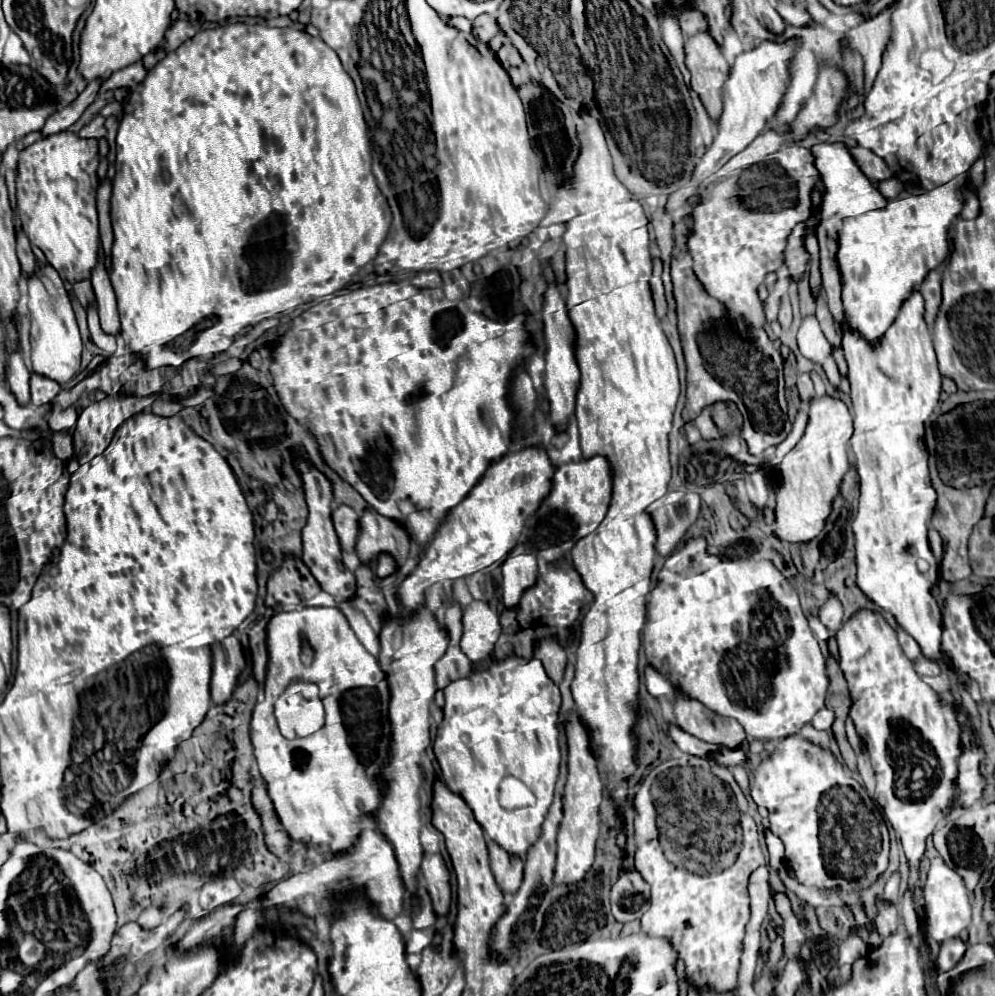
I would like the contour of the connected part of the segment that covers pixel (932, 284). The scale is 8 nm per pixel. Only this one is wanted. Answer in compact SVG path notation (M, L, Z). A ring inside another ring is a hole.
M931 271L927 279L921 283L919 293L925 299L925 321L933 325L937 319L937 311L941 307L941 273Z

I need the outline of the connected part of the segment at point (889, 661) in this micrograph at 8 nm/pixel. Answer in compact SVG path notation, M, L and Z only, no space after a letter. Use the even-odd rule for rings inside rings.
M871 611L855 613L839 631L839 667L849 683L853 705L849 717L853 719L857 733L865 745L873 771L877 775L875 801L883 807L885 817L897 831L903 843L903 851L909 859L909 891L919 883L919 865L925 853L925 839L935 831L941 821L943 811L955 793L953 781L957 777L957 757L959 757L959 725L955 721L955 711L951 703L943 701L937 691L933 691L915 673L913 663L901 651L895 631L889 623Z

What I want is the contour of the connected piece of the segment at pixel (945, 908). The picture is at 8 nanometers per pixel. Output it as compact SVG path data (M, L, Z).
M941 857L931 861L929 875L925 881L925 915L927 915L927 935L933 937L937 943L943 943L945 937L957 937L963 929L969 927L971 923L971 903L969 903L969 893L963 885L963 879L949 869Z

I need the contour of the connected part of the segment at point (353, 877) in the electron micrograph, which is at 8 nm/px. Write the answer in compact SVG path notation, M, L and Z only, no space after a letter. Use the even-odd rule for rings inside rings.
M379 829L363 831L357 843L347 853L341 853L325 863L317 863L317 867L309 869L307 873L299 873L281 881L265 895L263 901L265 905L295 907L303 911L307 917L315 917L317 913L329 915L333 913L335 891L341 891L347 887L363 887L367 899L375 905L375 911L385 919L395 919L403 913L405 883L395 857L395 849Z

